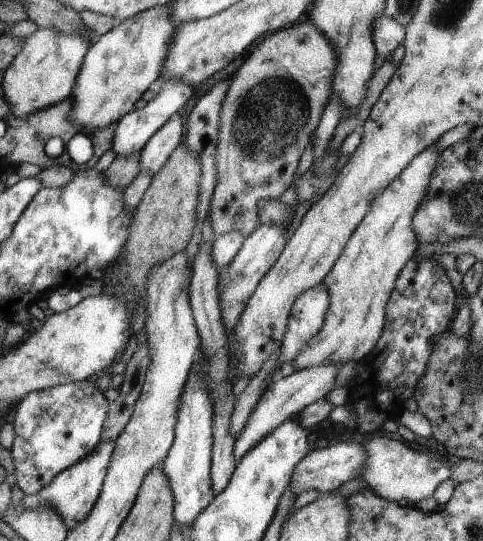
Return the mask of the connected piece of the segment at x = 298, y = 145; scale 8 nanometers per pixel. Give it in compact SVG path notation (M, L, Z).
M308 20L293 27L286 27L268 35L245 57L245 61L233 77L227 80L228 89L219 111L219 141L215 151L217 183L208 220L218 236L241 231L249 237L261 225L258 203L261 200L277 200L293 183L297 163L311 141L311 133L319 125L325 103L331 95L331 73L338 67L338 54L330 39Z

